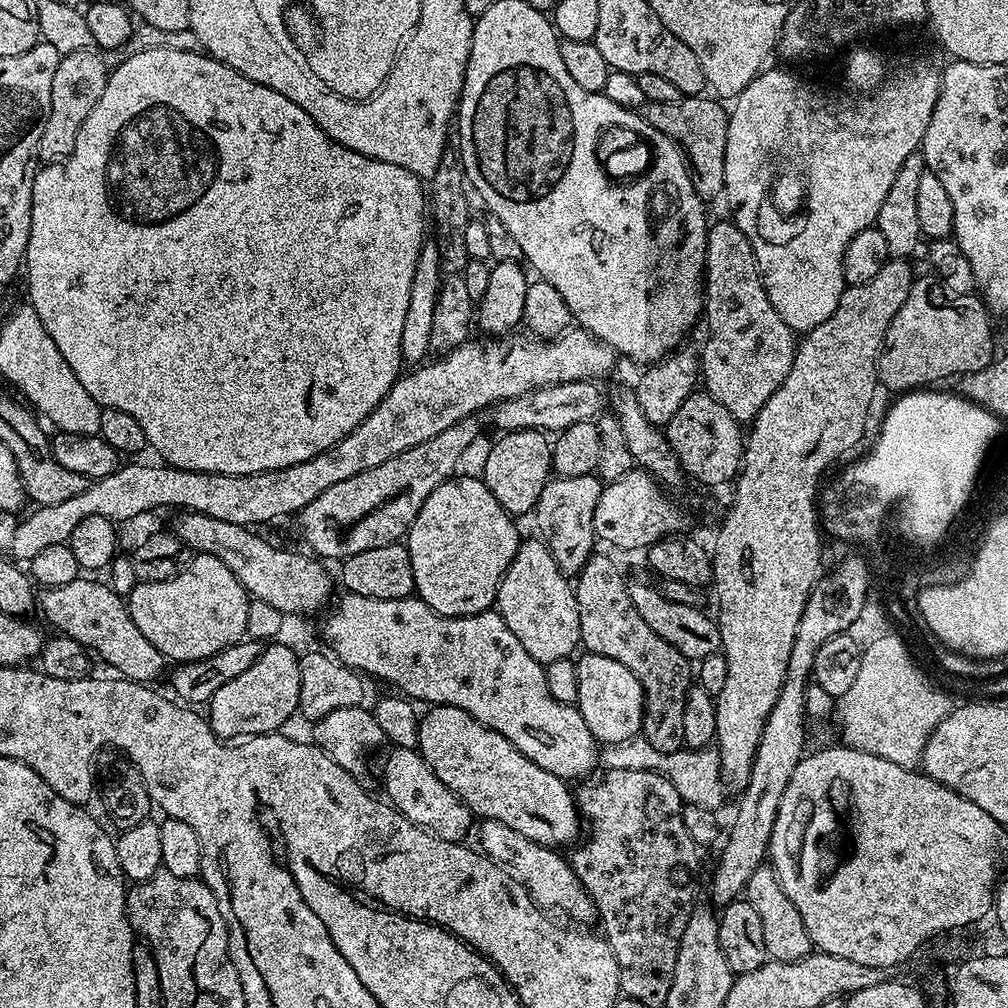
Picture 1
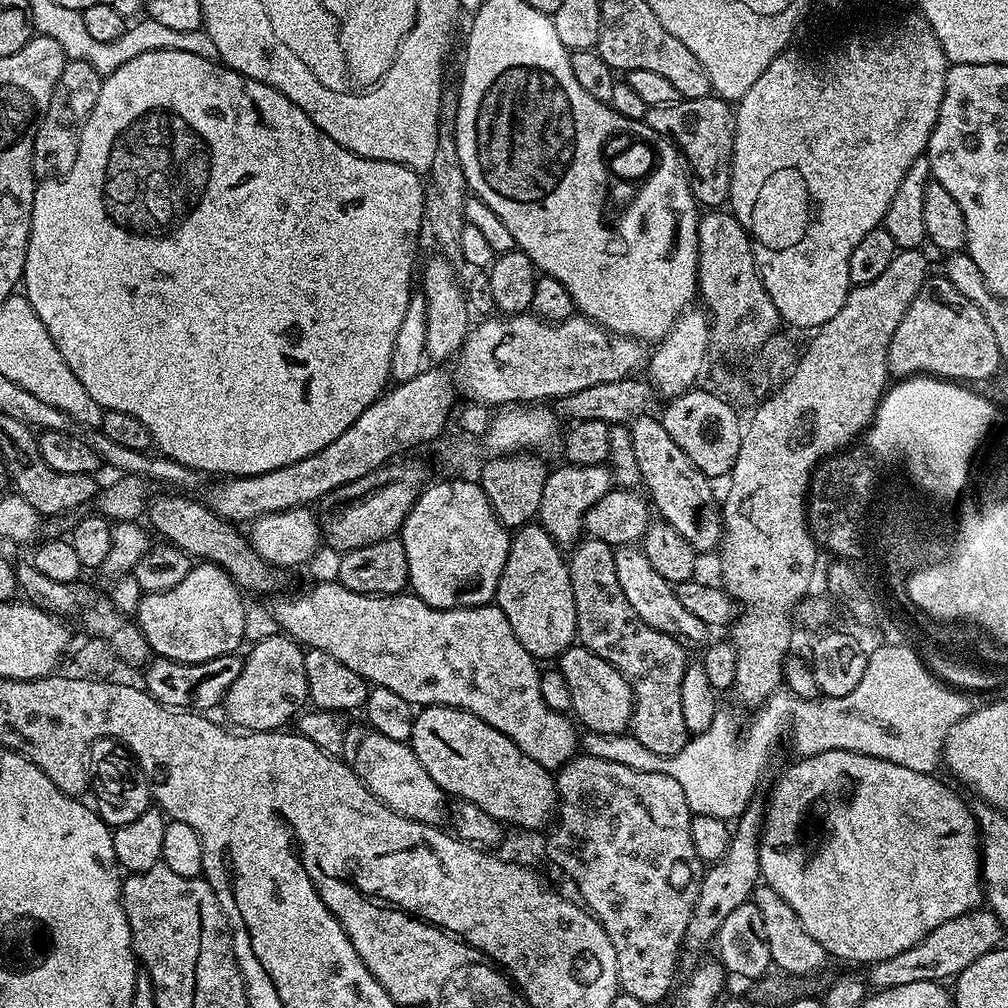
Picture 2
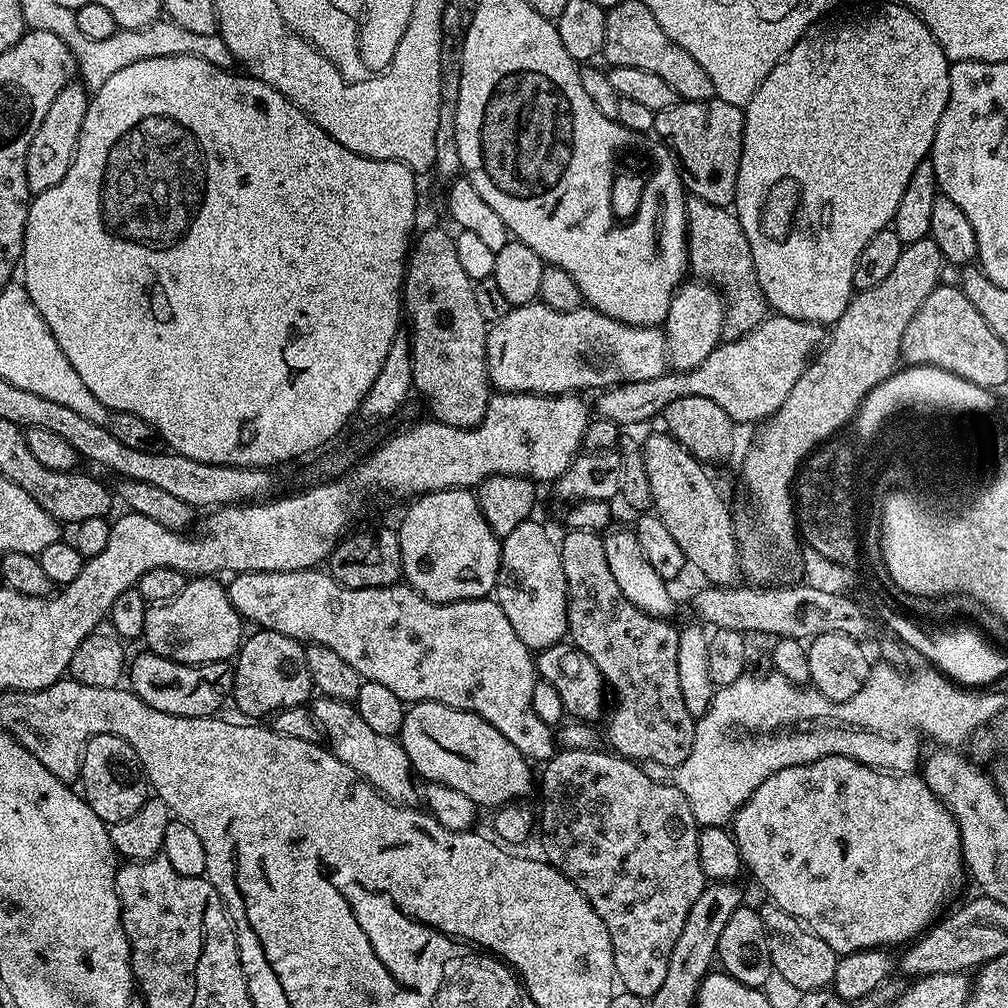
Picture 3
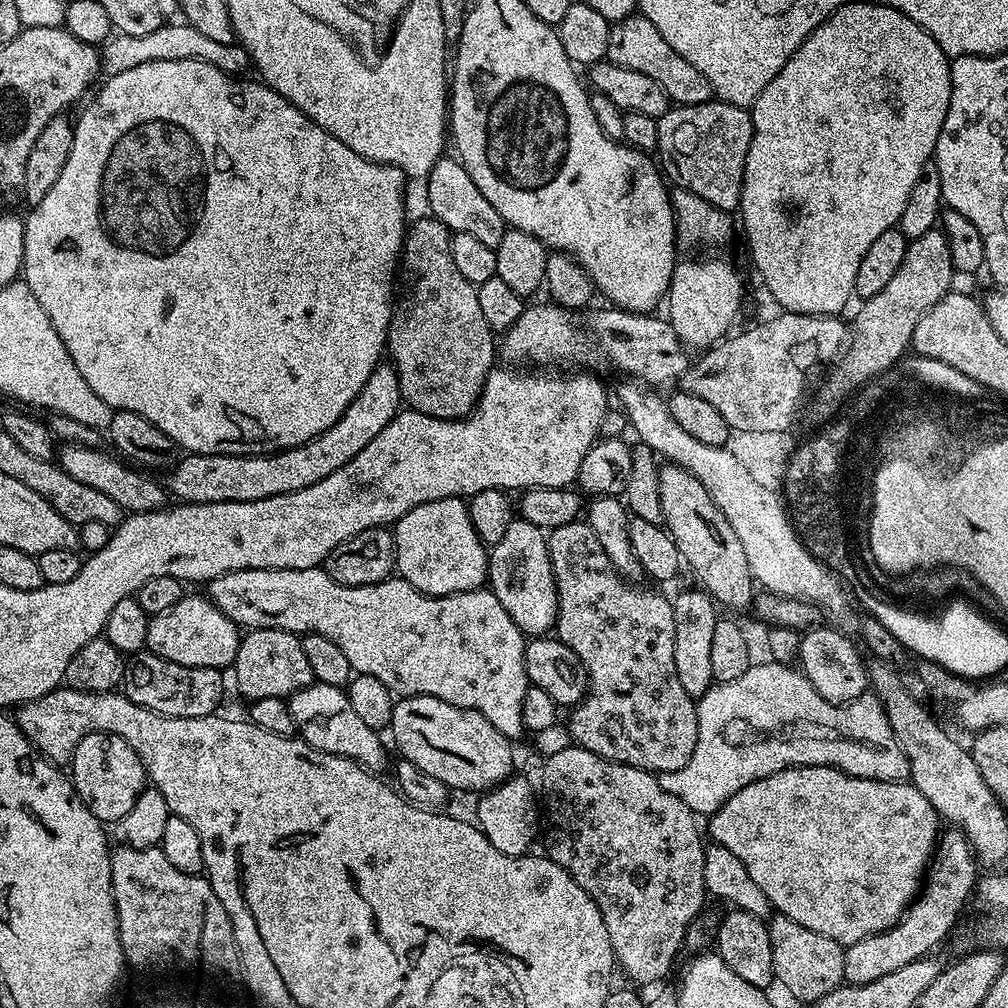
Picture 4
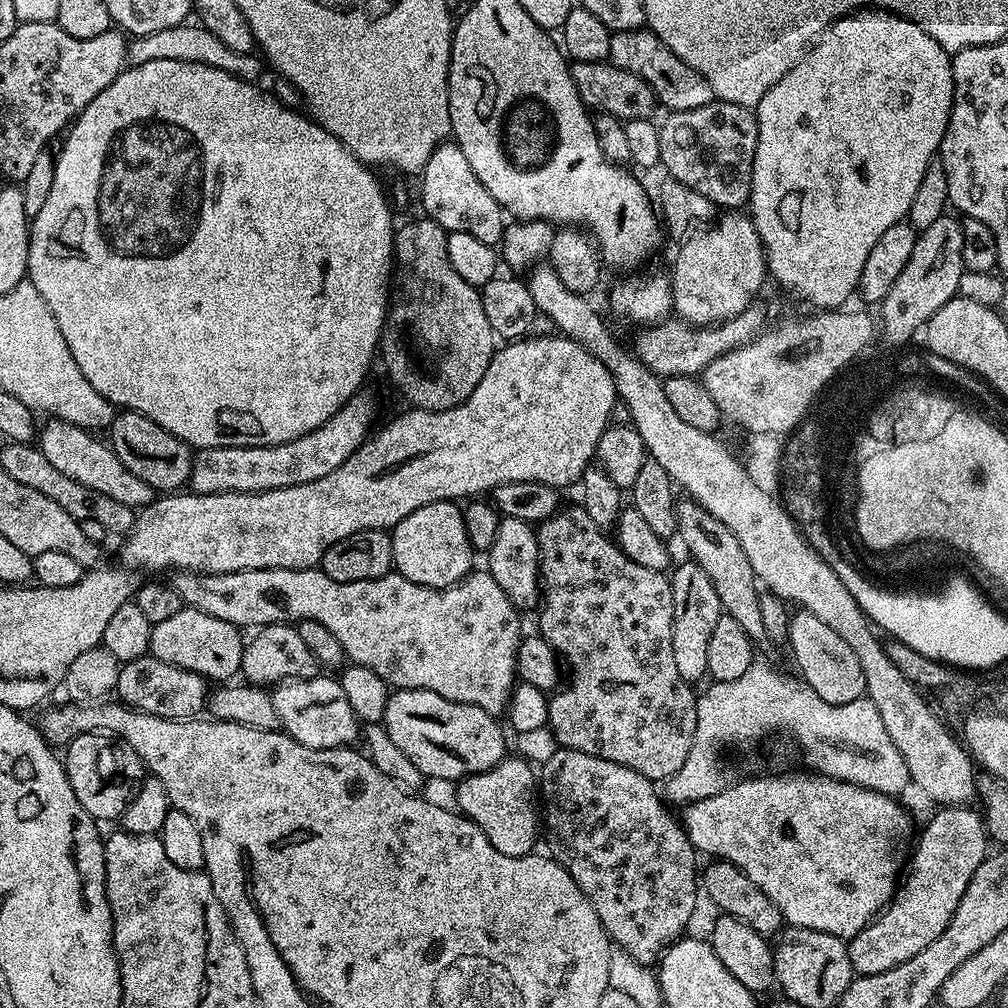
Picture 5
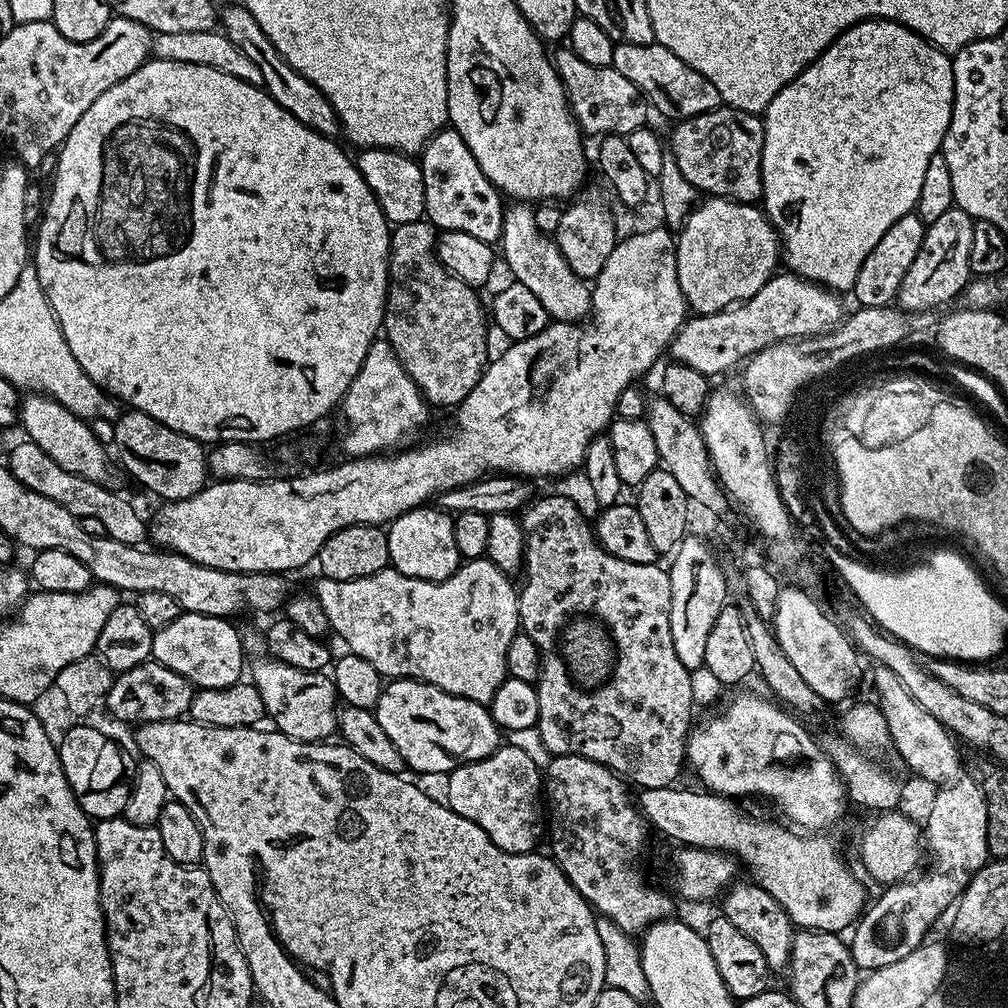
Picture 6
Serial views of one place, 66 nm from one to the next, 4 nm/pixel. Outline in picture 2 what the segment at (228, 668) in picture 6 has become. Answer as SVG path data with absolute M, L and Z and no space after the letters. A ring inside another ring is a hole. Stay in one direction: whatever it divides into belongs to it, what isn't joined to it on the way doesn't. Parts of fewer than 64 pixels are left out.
M207 562L197 563L174 586L174 590L145 592L134 620L157 657L183 664L206 662L210 658L231 656L244 640L244 600L241 589L224 569Z

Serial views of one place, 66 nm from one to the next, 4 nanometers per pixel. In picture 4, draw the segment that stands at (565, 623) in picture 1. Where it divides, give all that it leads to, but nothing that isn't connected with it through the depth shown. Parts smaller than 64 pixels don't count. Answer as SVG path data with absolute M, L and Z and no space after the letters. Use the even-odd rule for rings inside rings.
M513 518L506 526L502 542L491 545L488 554L488 579L490 590L502 602L506 614L528 638L540 638L551 633L556 626L558 614L558 590L545 529L530 522Z

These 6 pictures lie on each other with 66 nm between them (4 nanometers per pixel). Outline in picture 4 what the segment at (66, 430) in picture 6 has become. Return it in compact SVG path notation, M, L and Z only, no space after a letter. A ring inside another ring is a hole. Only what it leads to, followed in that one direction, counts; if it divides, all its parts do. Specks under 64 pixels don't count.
M64 442L58 448L58 463L67 476L85 483L86 486L93 487L94 490L98 490L102 494L106 494L106 498L118 502L118 506L125 513L153 512L165 507L166 488L161 481L159 484L154 477L147 476L144 473L147 471L137 470L131 463L121 459L119 455L113 454L111 451L108 451L109 453L104 451L101 447L87 448L81 444Z

